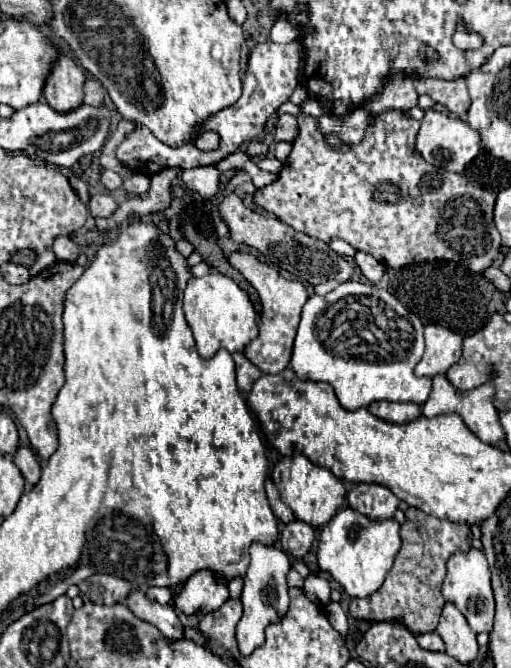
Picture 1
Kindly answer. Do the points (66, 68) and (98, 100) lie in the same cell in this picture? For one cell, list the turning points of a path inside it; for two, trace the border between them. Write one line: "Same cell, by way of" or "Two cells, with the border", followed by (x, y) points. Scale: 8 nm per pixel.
Two cells, with the border (83, 104), (85, 82), (89, 76)

